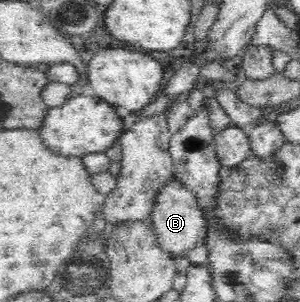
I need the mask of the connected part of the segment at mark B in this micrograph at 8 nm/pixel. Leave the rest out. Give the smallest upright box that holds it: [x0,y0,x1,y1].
[151,179,206,259]

